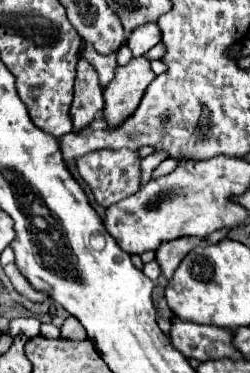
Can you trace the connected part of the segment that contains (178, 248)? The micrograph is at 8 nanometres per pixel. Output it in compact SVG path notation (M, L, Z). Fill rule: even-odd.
M218 230L214 234L208 234L204 238L194 238L194 236L184 236L184 238L176 238L170 242L162 242L160 248L156 250L156 262L160 264L162 276L168 282L174 276L174 270L178 268L178 264L182 262L182 258L196 246L210 246L214 242L220 242L222 238L226 238L228 230Z

